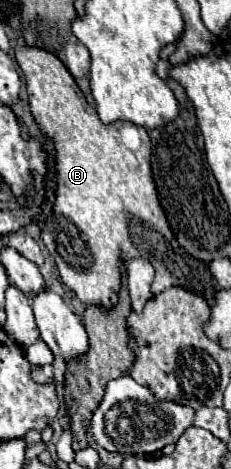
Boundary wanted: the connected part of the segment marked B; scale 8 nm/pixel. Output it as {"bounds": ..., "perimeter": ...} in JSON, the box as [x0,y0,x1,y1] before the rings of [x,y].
{"bounds":[17,47,215,307],"perimeter":[[[17,47],[17,63],[27,79],[31,113],[55,149],[55,203],[41,239],[53,255],[61,281],[85,305],[111,307],[119,291],[119,257],[145,257],[155,267],[151,291],[157,295],[171,285],[201,293],[213,305],[215,281],[209,269],[185,253],[165,221],[151,177],[151,143],[141,126],[131,122],[105,125],[87,103],[67,67],[39,47]]]}

